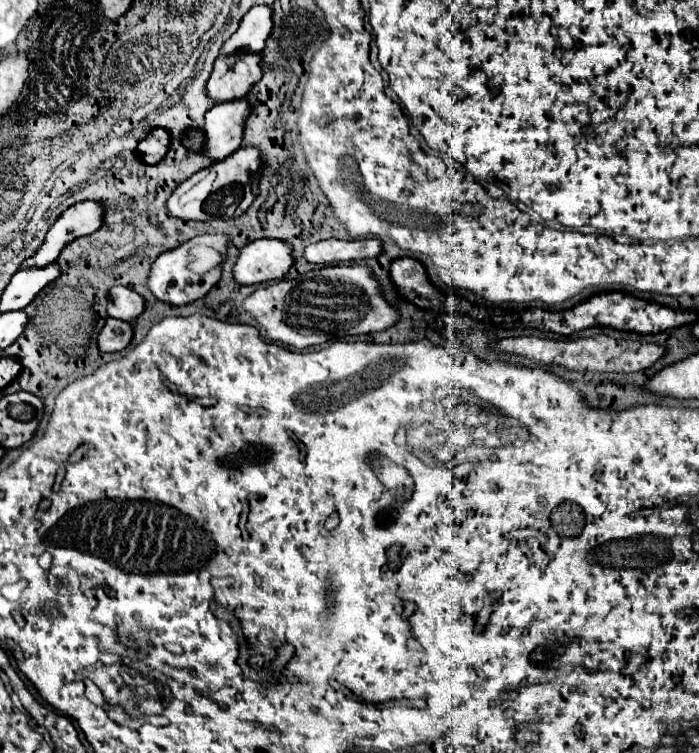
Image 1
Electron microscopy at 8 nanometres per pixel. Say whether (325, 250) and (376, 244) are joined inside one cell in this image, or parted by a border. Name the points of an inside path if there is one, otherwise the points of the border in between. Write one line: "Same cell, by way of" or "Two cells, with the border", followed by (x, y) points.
Same cell, by way of (350, 252)

